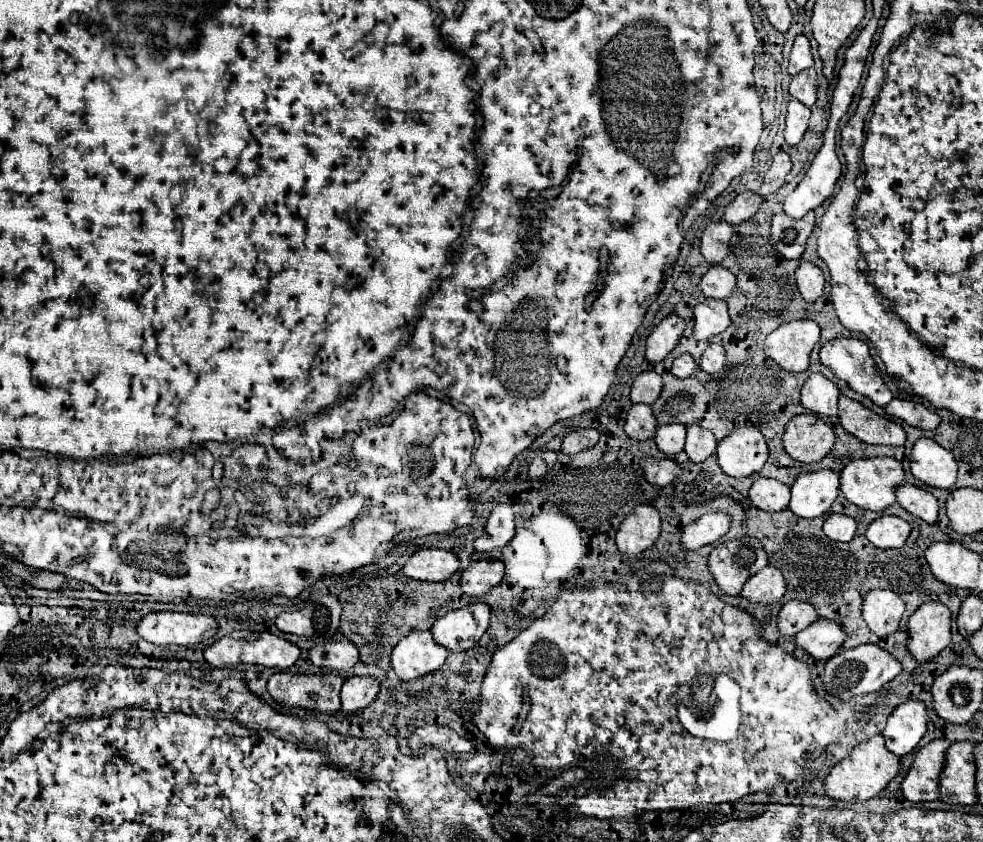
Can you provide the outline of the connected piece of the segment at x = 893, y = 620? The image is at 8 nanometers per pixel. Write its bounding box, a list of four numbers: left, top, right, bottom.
[863,590,905,636]

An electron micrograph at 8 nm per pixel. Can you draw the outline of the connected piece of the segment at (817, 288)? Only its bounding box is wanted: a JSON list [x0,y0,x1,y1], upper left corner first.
[795,260,825,302]

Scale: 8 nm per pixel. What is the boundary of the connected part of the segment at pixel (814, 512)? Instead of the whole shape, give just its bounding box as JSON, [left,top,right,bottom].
[789,468,839,518]

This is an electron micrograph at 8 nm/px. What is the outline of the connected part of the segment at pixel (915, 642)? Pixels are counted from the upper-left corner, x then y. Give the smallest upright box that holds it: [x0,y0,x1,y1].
[907,602,951,662]

